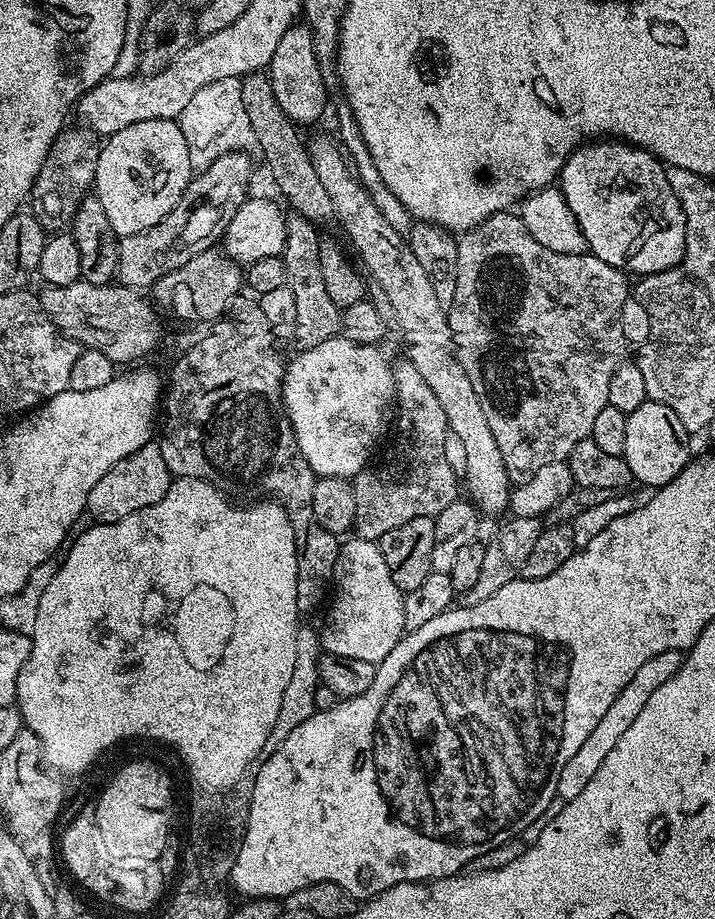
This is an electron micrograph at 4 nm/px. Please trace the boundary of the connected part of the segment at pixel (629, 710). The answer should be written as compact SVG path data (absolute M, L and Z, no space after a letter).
M674 650L654 654L654 658L646 661L639 668L638 674L634 674L634 678L630 678L630 682L626 682L622 694L618 694L618 698L614 698L614 703L606 710L606 714L602 714L598 726L594 726L594 730L586 738L586 742L582 742L582 747L570 757L570 762L566 762L566 766L562 766L562 774L558 774L557 796L567 802L578 798L578 794L582 794L582 790L586 790L586 782L590 782L590 778L594 778L594 774L598 774L602 762L606 762L606 754L610 754L610 750L614 750L618 738L622 738L624 731L634 723L634 718L638 718L638 713L641 712L642 706L646 706L650 694L654 694L654 690L658 690L658 686L662 686L662 682L670 682L670 678L674 678L674 674L678 674L684 657L684 652L675 652Z

